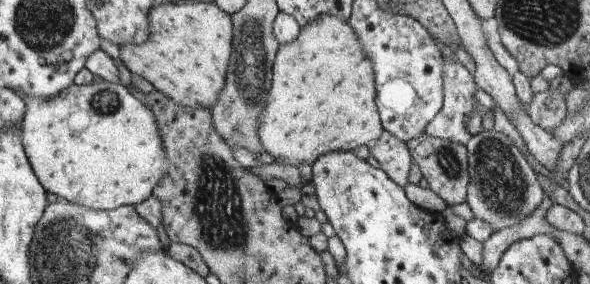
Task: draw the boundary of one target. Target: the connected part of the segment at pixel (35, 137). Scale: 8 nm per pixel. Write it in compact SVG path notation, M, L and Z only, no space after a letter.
M97 78L90 85L75 85L68 87L67 90L60 91L60 95L54 95L50 99L38 99L38 97L28 97L22 93L21 97L26 103L26 111L23 117L20 136L22 137L23 148L26 149L27 159L35 171L40 184L48 189L48 194L52 193L70 203L74 203L92 210L111 211L121 206L136 206L152 197L154 187L162 179L166 171L167 149L164 148L163 137L158 135L156 121L152 113L126 89L126 82L111 83L110 81L99 81Z

